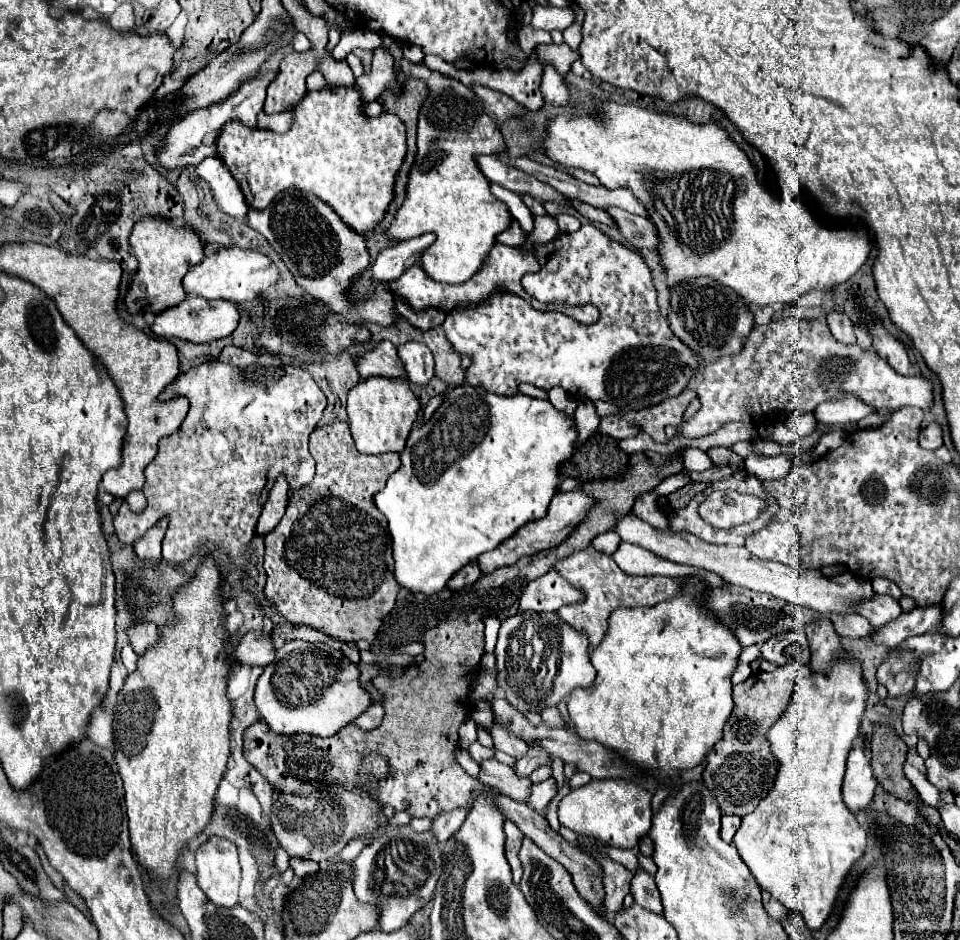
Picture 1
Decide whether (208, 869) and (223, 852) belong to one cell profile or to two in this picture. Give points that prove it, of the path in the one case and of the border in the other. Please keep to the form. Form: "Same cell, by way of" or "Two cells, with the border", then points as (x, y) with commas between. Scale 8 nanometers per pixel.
Same cell, by way of (217, 861)

